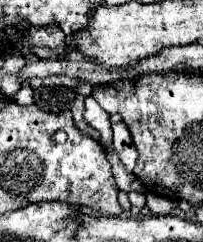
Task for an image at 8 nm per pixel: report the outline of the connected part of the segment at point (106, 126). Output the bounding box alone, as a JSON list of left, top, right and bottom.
[85,96,111,148]

